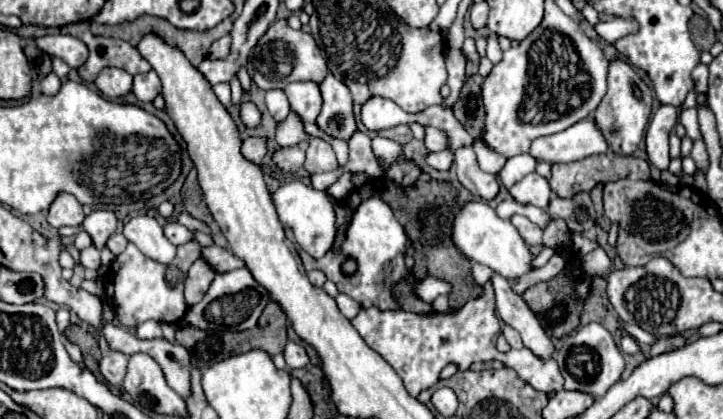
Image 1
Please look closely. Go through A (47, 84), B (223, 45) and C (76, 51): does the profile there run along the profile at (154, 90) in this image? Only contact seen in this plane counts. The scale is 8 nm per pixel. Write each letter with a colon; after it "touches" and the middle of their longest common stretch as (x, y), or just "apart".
A: apart
B: apart
C: apart

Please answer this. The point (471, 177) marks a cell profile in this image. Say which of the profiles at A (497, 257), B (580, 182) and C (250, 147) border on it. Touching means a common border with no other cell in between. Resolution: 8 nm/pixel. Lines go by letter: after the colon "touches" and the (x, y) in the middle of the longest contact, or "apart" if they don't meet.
A: touches (480, 199)
B: apart
C: apart

